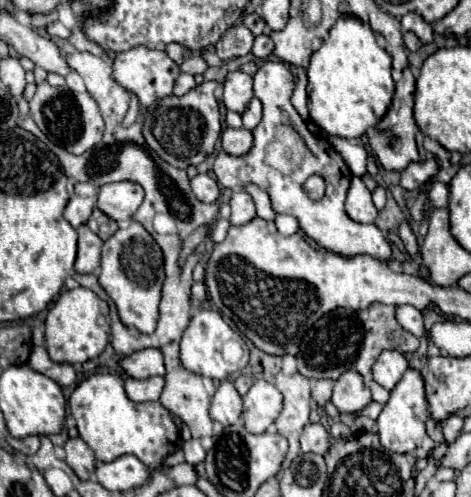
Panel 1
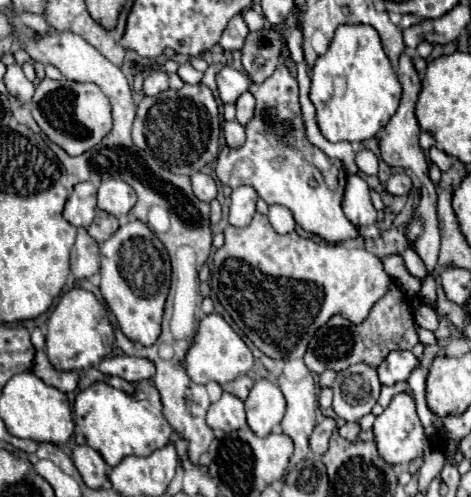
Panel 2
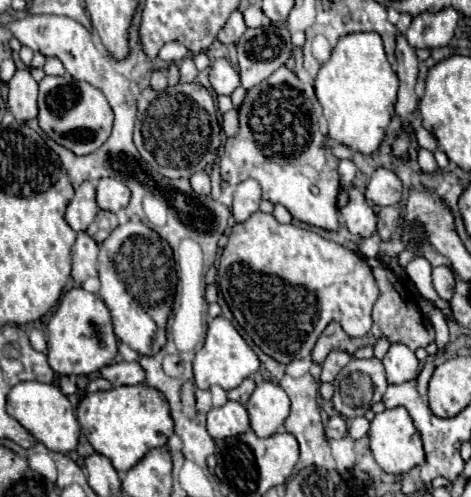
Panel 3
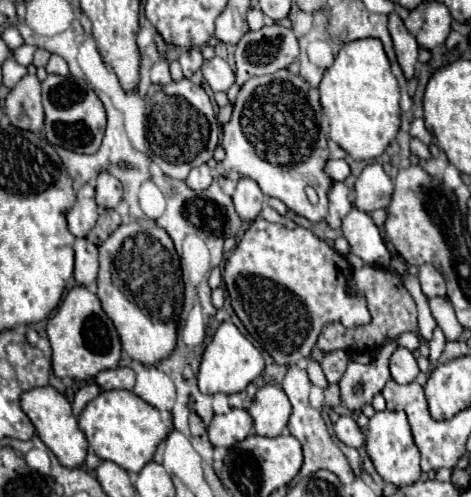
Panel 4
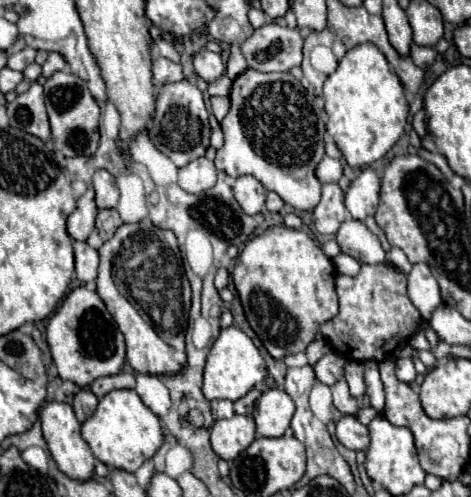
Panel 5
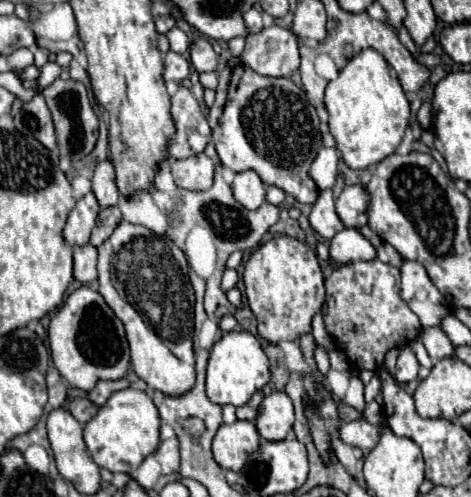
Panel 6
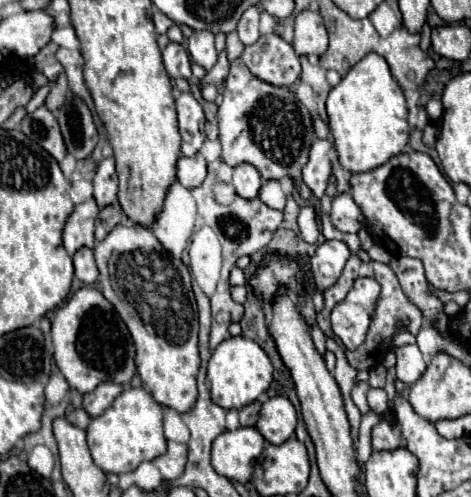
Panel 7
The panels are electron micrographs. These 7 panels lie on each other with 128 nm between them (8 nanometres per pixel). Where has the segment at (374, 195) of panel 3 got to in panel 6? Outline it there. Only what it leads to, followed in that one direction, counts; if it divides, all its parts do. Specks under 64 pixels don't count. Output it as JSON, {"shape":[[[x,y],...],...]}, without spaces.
{"shape":[[[360,184],[342,190],[336,200],[336,214],[346,228],[362,228],[368,222],[368,200],[370,196]]]}

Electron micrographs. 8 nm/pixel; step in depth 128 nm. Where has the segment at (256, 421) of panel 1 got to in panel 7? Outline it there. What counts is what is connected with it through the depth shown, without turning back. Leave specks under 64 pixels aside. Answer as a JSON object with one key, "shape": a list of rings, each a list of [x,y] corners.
{"shape":[[[274,396],[262,404],[256,428],[270,444],[282,444],[294,434],[296,410],[286,396]]]}

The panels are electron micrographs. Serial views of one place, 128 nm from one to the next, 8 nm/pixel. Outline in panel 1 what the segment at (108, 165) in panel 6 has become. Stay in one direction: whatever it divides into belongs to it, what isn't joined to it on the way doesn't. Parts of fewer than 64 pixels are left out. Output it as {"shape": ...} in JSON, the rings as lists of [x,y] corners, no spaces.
{"shape":[[[114,182],[100,186],[98,208],[116,222],[130,220],[144,200],[144,190],[134,182]]]}

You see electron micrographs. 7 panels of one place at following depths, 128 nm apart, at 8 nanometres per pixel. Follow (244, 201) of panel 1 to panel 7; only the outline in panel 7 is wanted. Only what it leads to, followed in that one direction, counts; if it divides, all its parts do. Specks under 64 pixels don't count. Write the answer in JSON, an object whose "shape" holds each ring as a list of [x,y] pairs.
{"shape":[[[240,164],[234,168],[234,180],[232,180],[238,196],[252,200],[258,196],[258,190],[262,186],[262,176],[252,164]]]}

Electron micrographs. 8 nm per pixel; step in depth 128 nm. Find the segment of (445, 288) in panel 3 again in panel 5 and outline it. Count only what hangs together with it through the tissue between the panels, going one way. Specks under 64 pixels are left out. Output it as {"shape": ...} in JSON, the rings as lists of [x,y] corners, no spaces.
{"shape":[[[426,264],[412,266],[412,272],[408,274],[408,298],[424,320],[430,320],[432,312],[442,304],[440,288]]]}

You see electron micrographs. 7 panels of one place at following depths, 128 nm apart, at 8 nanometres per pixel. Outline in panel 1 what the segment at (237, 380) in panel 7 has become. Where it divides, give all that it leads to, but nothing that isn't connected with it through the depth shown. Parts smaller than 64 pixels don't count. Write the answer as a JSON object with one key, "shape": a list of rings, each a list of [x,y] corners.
{"shape":[[[200,310],[192,316],[188,328],[184,330],[180,344],[180,360],[184,368],[198,376],[208,376],[212,380],[224,380],[232,372],[242,370],[248,364],[246,342],[222,320],[216,310]]]}

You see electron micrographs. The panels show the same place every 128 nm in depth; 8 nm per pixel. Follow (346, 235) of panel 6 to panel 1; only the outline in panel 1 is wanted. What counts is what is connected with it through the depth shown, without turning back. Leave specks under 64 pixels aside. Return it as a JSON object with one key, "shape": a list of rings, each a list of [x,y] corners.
{"shape":[[[354,176],[348,196],[346,196],[346,214],[362,224],[372,224],[372,220],[376,220],[378,210],[372,204],[372,194],[370,190],[364,186],[362,178]]]}

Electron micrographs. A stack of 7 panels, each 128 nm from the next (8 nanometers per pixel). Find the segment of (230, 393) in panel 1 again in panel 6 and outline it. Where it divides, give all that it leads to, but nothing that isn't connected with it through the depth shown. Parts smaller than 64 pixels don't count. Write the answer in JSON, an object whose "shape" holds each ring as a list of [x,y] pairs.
{"shape":[[[252,422],[222,424],[212,440],[212,454],[220,468],[240,472],[246,458],[260,446],[260,434]]]}

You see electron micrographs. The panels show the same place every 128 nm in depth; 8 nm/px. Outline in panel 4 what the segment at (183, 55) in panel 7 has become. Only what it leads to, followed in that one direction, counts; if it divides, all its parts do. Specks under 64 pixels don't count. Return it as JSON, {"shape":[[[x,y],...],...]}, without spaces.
{"shape":[[[162,58],[158,60],[152,70],[150,70],[150,78],[154,84],[168,84],[172,78],[170,78],[170,72],[168,72],[168,62]]]}

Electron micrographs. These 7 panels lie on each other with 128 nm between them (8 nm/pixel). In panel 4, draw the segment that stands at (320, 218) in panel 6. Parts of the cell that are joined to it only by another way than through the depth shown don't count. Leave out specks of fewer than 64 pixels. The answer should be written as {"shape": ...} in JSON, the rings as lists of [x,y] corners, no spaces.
{"shape":[[[334,182],[328,192],[328,216],[326,222],[330,228],[338,230],[342,218],[352,210],[352,200],[348,198],[348,188],[342,182]]]}

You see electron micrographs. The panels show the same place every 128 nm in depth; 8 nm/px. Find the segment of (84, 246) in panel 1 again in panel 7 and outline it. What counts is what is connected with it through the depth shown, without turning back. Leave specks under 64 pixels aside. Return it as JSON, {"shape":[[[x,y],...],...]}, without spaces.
{"shape":[[[82,248],[74,254],[74,276],[84,284],[94,284],[98,280],[98,268],[90,248]]]}

